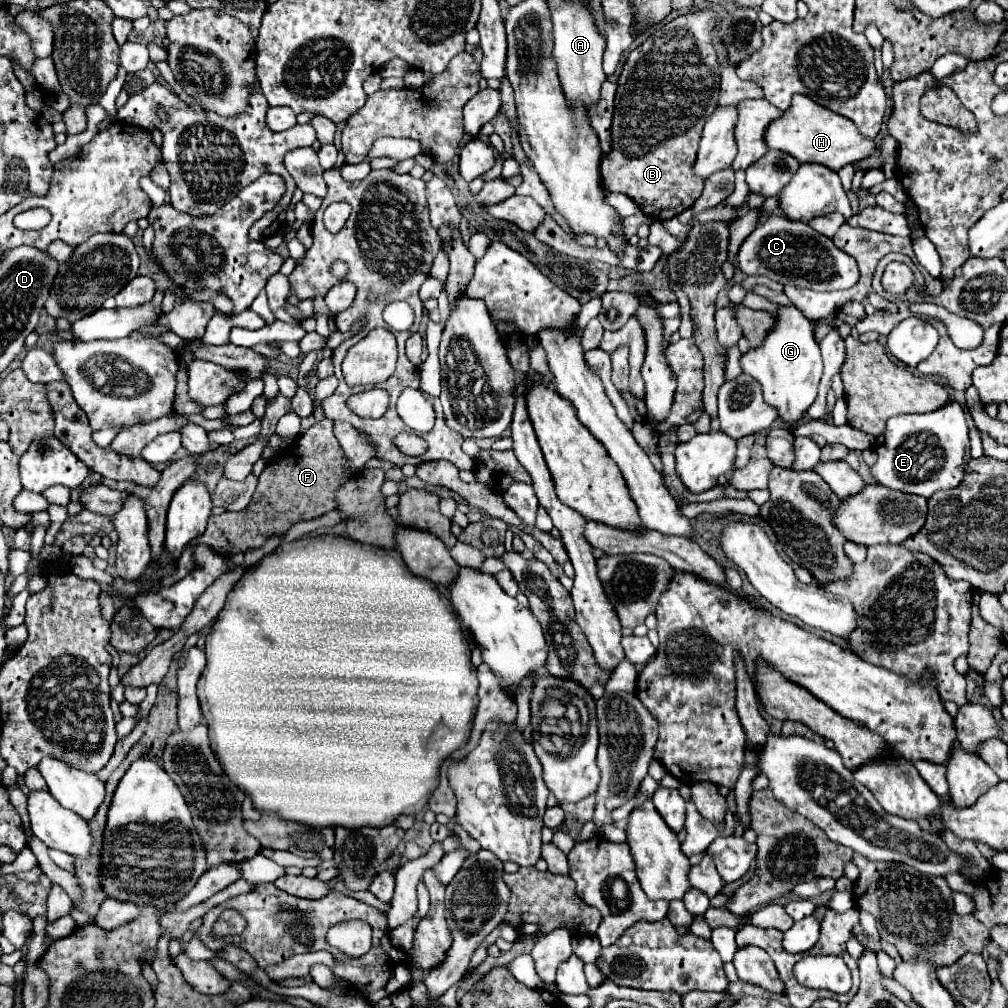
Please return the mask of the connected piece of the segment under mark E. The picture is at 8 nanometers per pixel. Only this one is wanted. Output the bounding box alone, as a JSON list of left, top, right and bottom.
[869,401,969,499]

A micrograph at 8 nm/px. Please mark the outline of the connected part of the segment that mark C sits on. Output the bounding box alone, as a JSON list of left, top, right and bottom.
[737,215,859,291]

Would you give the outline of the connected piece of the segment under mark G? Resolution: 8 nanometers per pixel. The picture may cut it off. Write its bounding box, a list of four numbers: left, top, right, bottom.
[741,307,823,425]

